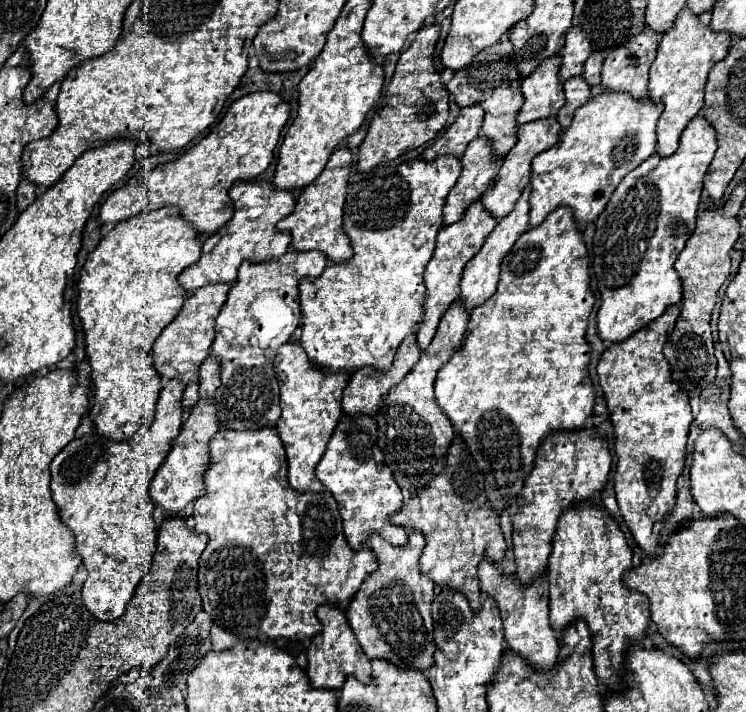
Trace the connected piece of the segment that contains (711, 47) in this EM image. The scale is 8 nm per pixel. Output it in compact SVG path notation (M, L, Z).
M684 9L674 27L664 33L658 55L650 67L650 83L648 83L648 99L654 103L662 103L664 111L658 119L658 149L660 157L668 157L678 149L678 139L686 125L698 115L704 105L704 83L708 71L714 63L722 61L730 47L730 33L716 33L710 27L702 25L698 17Z

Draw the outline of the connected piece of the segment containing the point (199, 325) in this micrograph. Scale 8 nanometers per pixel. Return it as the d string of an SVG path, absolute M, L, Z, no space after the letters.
M218 283L218 285L206 285L198 291L192 291L186 297L180 313L160 333L160 337L154 343L152 359L154 359L154 367L156 367L162 383L166 383L170 379L180 379L186 385L186 389L182 393L182 407L194 407L198 403L198 369L200 369L202 361L210 355L210 345L214 341L214 323L220 313L220 307L226 301L228 289L230 289L230 285Z

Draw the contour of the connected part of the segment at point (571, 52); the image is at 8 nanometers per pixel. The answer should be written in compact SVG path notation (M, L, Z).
M572 27L566 35L566 43L562 47L562 65L560 65L560 73L558 79L564 83L570 77L582 75L582 63L588 59L590 55L590 41L584 37L584 33L578 27Z

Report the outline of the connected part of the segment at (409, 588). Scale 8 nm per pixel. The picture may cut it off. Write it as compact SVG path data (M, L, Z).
M412 531L404 547L392 547L380 535L372 535L370 549L376 551L380 567L354 595L354 601L346 609L348 623L368 659L384 659L396 667L410 667L426 673L430 665L434 665L436 645L432 621L434 583L418 571L424 535L420 531Z

